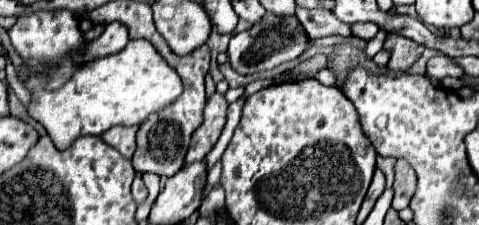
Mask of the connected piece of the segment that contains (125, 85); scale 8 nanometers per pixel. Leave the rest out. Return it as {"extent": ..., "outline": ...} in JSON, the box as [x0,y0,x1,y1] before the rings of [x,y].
{"extent":[27,38,183,148],"outline":[[[145,38],[131,40],[113,56],[103,56],[83,64],[59,90],[49,92],[39,80],[31,80],[27,88],[33,94],[29,114],[47,128],[57,148],[67,148],[79,136],[101,136],[105,130],[117,124],[141,124],[151,114],[157,114],[175,102],[183,92],[183,84],[175,68],[171,68]]]}

